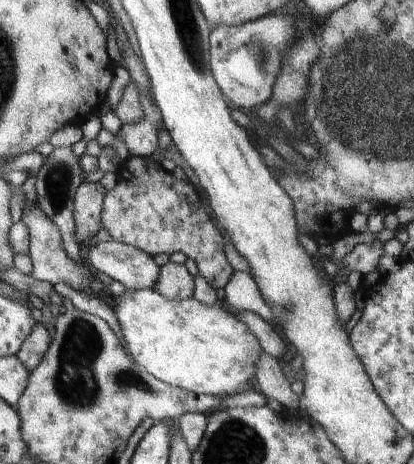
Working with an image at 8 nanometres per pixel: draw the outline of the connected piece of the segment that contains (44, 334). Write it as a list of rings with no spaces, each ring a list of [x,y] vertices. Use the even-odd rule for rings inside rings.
[[[42,324],[33,325],[33,331],[23,341],[20,351],[16,354],[17,359],[25,365],[29,373],[39,366],[52,341],[52,331],[47,330]]]

